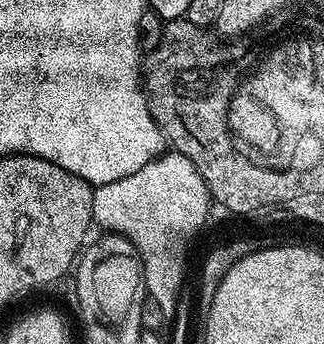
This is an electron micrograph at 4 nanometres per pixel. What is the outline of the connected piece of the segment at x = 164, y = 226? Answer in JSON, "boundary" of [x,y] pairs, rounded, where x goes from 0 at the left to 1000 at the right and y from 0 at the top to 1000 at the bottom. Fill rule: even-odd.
{"boundary":[[[543,439],[500,445],[454,485],[429,485],[417,509],[290,547],[287,642],[340,680],[389,689],[423,721],[457,872],[481,881],[500,924],[522,927],[546,910],[559,834],[540,823],[540,794],[565,765],[546,744],[605,683],[620,637],[648,634],[648,581],[645,547],[590,462]]]}

